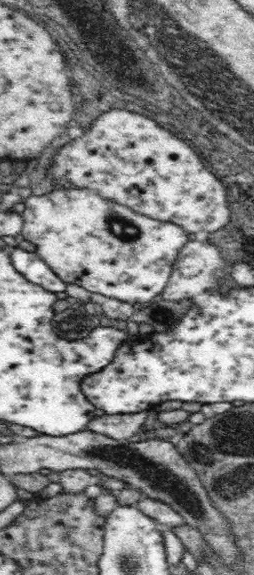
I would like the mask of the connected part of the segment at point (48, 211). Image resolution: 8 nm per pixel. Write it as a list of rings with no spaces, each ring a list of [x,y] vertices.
[[[88,188],[53,189],[42,196],[31,195],[24,202],[23,226],[20,234],[24,240],[35,245],[35,252],[49,268],[68,285],[74,284],[125,303],[149,303],[162,294],[169,282],[169,274],[177,260],[179,250],[187,242],[187,233],[181,225],[160,221],[141,215],[99,195]]]

